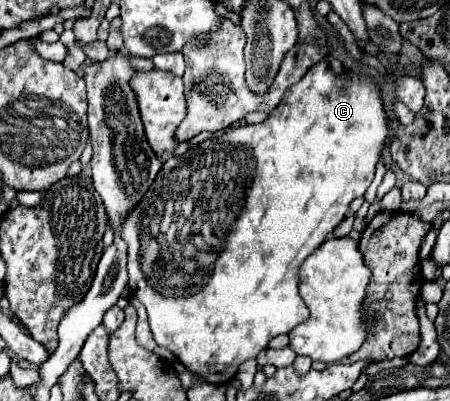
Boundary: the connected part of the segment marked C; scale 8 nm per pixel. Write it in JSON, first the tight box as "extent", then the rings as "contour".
{"extent":[121,62,391,384],"contour":[[[317,62],[305,72],[305,76],[297,84],[293,84],[285,92],[281,104],[263,122],[217,132],[205,142],[191,146],[185,154],[171,156],[159,170],[155,182],[151,184],[143,200],[131,212],[127,212],[121,226],[121,238],[125,240],[129,254],[127,286],[131,288],[133,296],[137,296],[147,308],[153,340],[159,346],[171,350],[181,360],[181,364],[193,374],[205,378],[211,384],[213,382],[225,384],[227,380],[233,380],[233,376],[237,374],[239,366],[245,360],[257,358],[257,354],[267,348],[271,338],[279,334],[287,334],[291,328],[305,322],[309,318],[309,308],[305,306],[299,294],[299,268],[305,262],[305,258],[313,250],[317,250],[327,240],[327,236],[343,222],[343,218],[349,212],[349,204],[355,198],[363,196],[367,186],[373,182],[375,166],[381,160],[381,152],[389,138],[389,128],[391,126],[389,126],[389,118],[385,116],[381,88],[373,78],[351,70],[343,70],[341,74],[337,74],[329,66],[329,62]]]}

